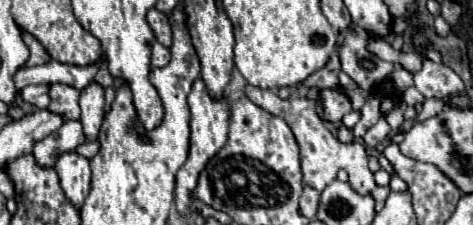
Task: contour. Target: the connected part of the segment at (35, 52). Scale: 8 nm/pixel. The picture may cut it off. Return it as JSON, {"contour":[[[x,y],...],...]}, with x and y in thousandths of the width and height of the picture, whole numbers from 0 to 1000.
{"contour":[[[51,147],[51,191],[59,200],[59,218],[63,218],[63,262],[59,262],[59,298],[68,298],[68,289],[89,289],[89,280],[97,280],[97,271],[106,271],[106,244],[93,227],[93,209],[68,164],[68,156],[59,156],[59,147]]]}

